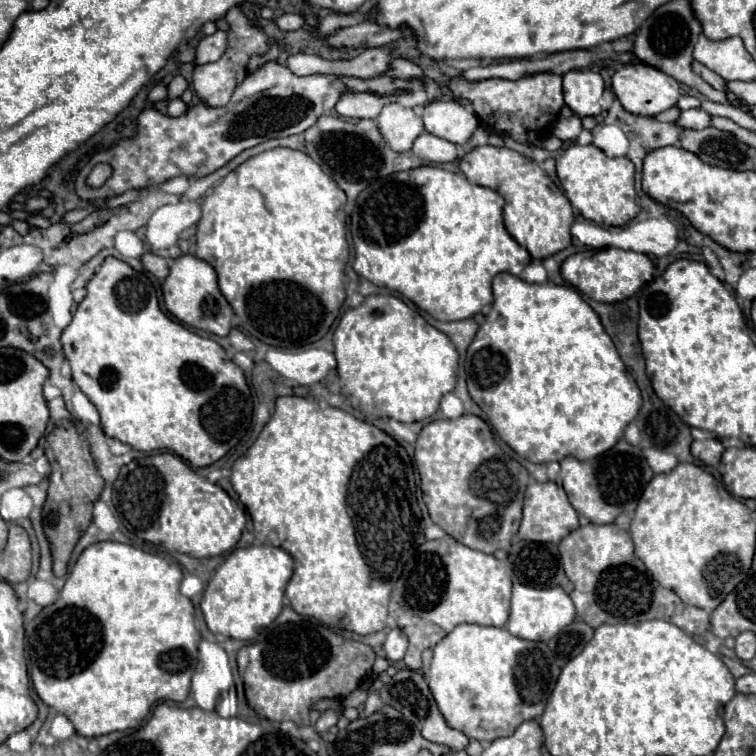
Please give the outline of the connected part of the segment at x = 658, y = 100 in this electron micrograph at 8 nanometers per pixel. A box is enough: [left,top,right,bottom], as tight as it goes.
[612,64,680,116]

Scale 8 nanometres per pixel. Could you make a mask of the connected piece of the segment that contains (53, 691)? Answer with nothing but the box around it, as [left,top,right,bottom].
[28,542,200,738]

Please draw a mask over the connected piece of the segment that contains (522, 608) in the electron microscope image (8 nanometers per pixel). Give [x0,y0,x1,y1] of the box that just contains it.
[506,582,574,642]

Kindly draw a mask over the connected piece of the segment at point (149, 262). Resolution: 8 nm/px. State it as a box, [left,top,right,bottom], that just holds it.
[140,252,168,280]

